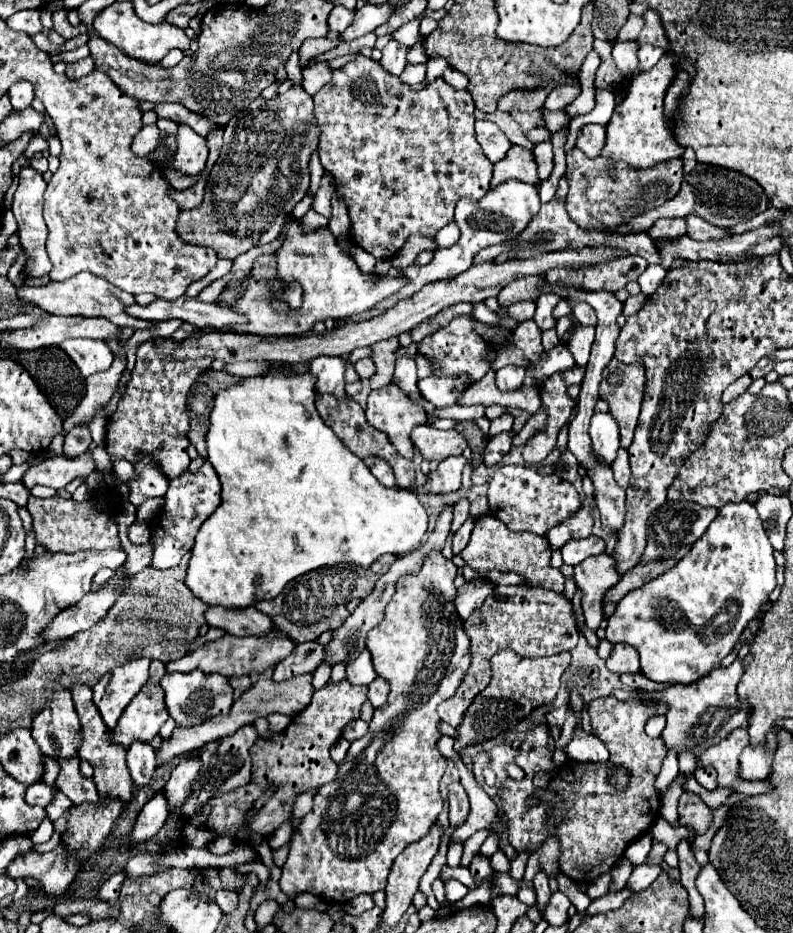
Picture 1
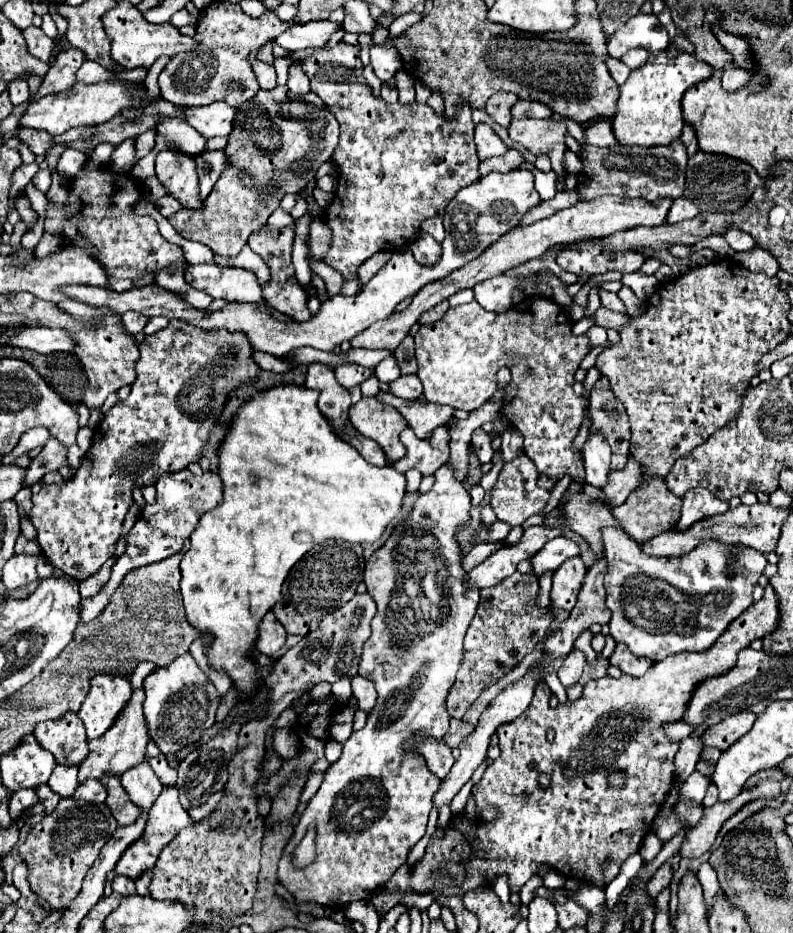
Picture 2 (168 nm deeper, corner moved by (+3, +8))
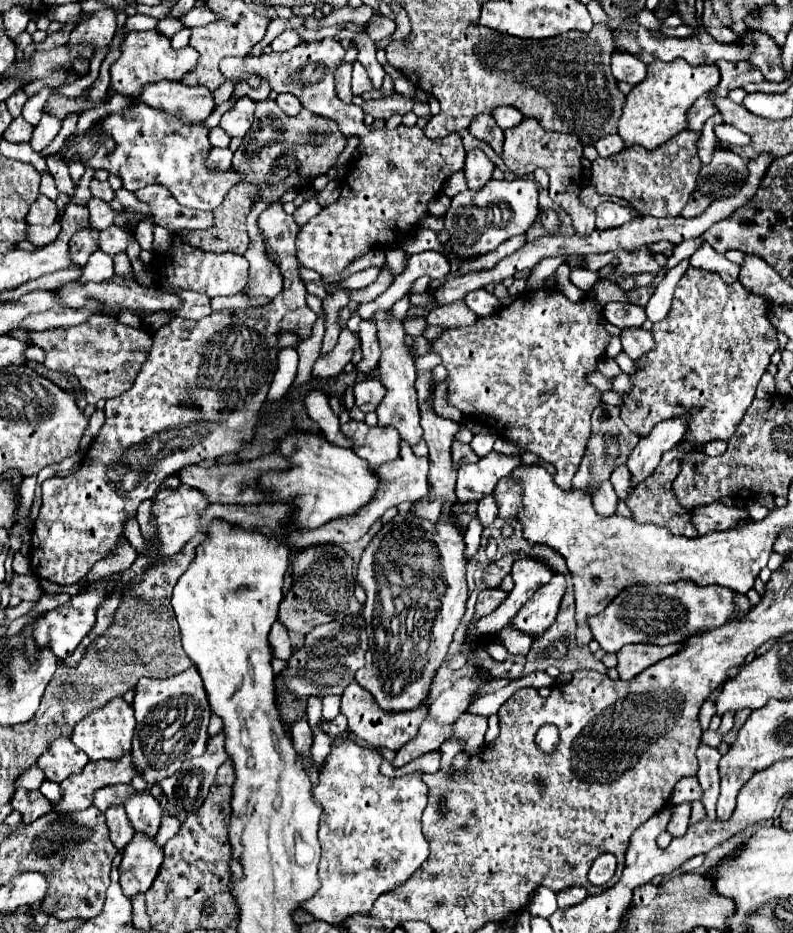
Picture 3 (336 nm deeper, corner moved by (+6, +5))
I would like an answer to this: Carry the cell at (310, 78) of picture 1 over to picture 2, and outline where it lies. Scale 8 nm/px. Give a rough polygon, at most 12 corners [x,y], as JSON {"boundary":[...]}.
{"boundary":[[296,66],[288,70],[288,84],[294,94],[308,94],[310,82],[304,70]]}

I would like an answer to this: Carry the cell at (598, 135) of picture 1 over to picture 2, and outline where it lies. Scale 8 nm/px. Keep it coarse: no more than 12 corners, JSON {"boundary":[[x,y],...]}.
{"boundary":[[610,120],[584,128],[586,144],[616,144]]}

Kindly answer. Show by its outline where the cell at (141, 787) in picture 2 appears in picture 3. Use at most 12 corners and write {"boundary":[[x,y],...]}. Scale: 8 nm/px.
{"boundary":[[149,791],[131,795],[125,811],[135,833],[157,835],[161,807]]}

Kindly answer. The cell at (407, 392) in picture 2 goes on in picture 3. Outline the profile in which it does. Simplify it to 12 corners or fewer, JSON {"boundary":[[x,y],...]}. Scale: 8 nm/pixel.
{"boundary":[[377,379],[355,383],[355,405],[375,411],[385,395]]}

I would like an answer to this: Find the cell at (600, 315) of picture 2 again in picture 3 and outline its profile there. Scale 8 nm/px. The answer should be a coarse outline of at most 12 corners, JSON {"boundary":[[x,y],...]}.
{"boundary":[[625,327],[621,335],[625,353],[633,361],[653,351],[651,333]]}

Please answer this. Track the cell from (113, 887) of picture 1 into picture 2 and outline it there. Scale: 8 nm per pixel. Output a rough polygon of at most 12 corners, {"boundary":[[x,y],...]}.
{"boundary":[[164,786],[148,812],[144,836],[114,872],[138,878],[152,870],[176,834],[196,822],[180,806],[176,786]]}

